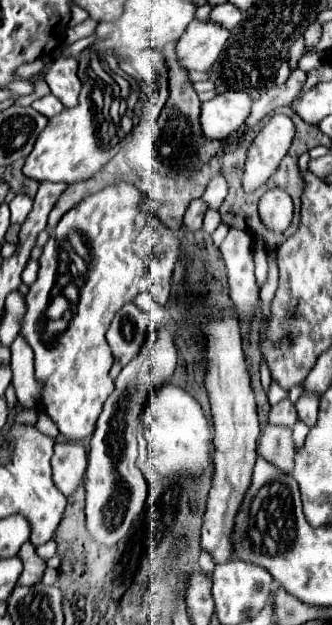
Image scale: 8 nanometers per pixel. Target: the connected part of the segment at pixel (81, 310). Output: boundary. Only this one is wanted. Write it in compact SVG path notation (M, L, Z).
M116 183L72 207L52 229L38 261L38 279L24 295L26 313L20 319L20 335L30 343L36 355L36 377L44 381L42 407L70 441L80 441L94 433L102 405L114 391L114 379L110 377L114 357L104 337L114 315L142 291L150 291L160 305L168 301L172 291L180 241L158 215L142 209L142 199L142 191L132 183Z

